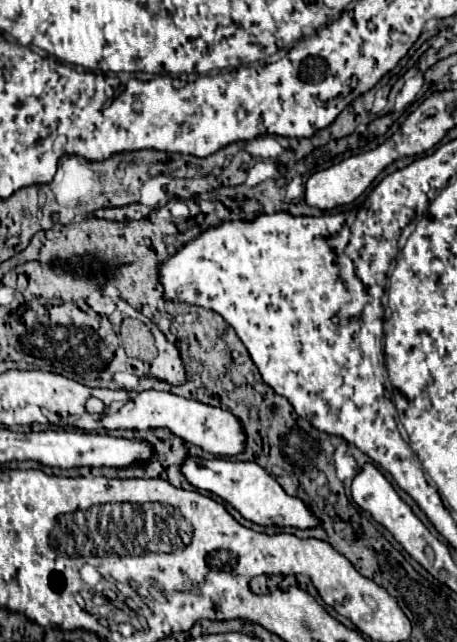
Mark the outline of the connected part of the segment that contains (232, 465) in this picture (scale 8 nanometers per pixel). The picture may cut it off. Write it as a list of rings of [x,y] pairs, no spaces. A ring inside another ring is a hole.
[[[187,457],[181,465],[181,473],[189,485],[201,491],[211,491],[229,505],[233,505],[247,521],[257,525],[279,525],[279,527],[297,527],[309,529],[319,523],[319,519],[307,509],[307,505],[287,495],[281,485],[257,463],[253,461],[229,461],[229,459],[201,459]]]

